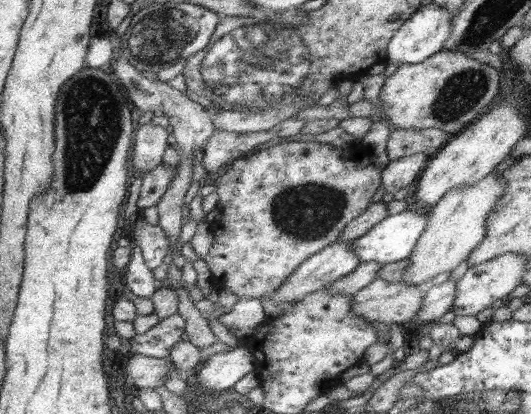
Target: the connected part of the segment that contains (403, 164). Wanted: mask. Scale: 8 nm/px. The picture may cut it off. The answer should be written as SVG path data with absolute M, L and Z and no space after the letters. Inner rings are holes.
M421 152L405 158L390 160L381 170L381 188L386 193L395 193L401 188L414 186L429 158L429 154Z

